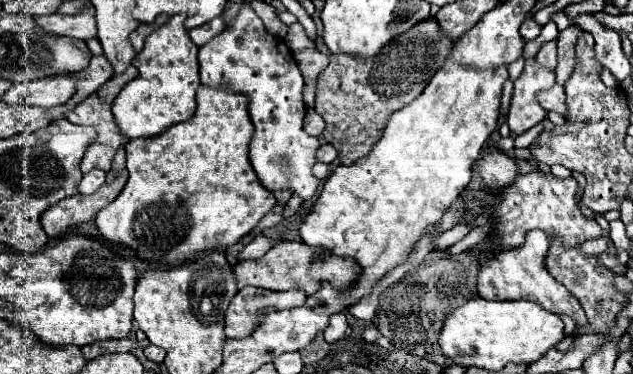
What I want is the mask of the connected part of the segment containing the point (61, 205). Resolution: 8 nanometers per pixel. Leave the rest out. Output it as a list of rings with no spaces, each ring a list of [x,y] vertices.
[[[124,169],[118,173],[118,177],[112,183],[102,185],[100,191],[96,191],[92,195],[78,193],[74,197],[58,201],[54,207],[44,211],[44,215],[40,217],[44,231],[48,233],[48,237],[60,237],[68,229],[82,225],[86,221],[92,221],[102,207],[106,207],[120,195],[126,181],[128,181],[128,171]]]

